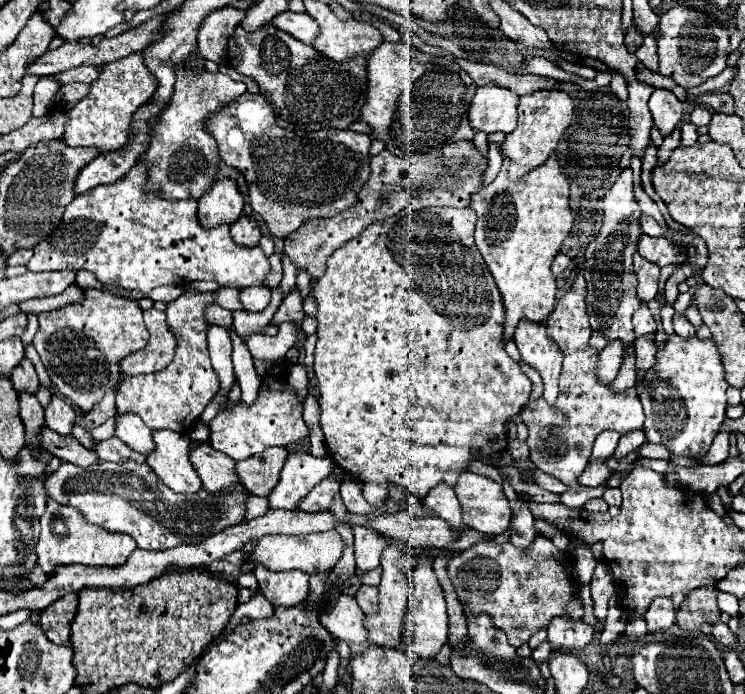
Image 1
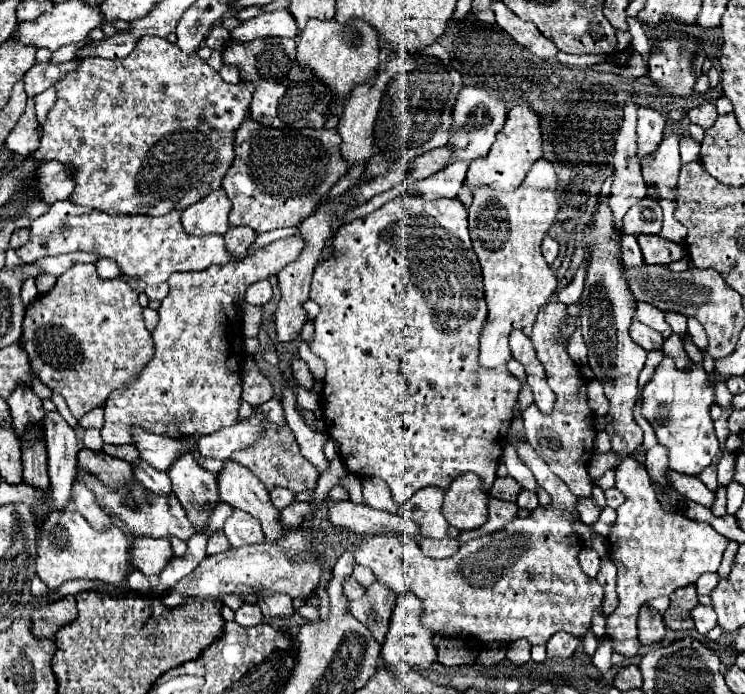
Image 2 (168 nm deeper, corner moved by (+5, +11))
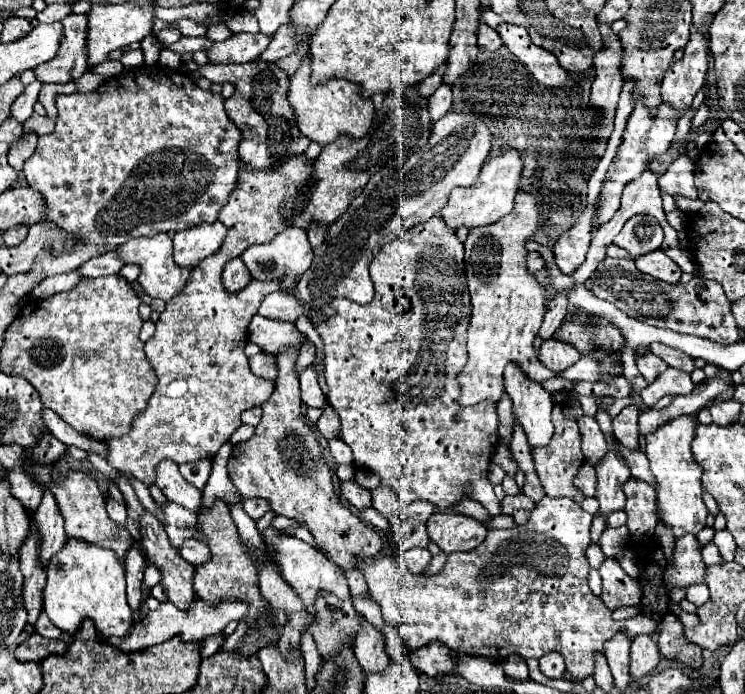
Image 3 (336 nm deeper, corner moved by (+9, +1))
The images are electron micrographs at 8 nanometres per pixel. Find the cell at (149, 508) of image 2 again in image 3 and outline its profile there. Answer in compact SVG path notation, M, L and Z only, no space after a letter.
M183 540L183 544L177 550L179 550L181 558L193 566L203 564L209 558L209 548L205 548L205 544L197 542L197 540Z

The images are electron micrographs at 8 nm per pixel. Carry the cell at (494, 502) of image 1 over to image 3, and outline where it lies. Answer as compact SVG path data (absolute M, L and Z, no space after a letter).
M447 508L443 512L431 514L427 522L427 532L433 542L439 544L443 552L469 552L479 546L485 536L487 528L465 514L455 514L455 510Z

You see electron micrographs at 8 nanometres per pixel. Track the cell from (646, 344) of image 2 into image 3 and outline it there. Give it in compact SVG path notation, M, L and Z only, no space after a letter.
M647 350L637 356L637 368L647 382L653 382L653 378L657 378L667 368L667 364L661 358L657 358L651 350Z

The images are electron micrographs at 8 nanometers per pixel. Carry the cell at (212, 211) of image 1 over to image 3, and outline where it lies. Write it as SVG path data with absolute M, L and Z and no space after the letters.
M203 222L173 234L173 256L183 268L197 266L203 258L211 256L223 244L227 230L219 222Z

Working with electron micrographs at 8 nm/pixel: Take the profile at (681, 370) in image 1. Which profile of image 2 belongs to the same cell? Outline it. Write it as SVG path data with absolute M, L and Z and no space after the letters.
M663 358L653 380L643 388L643 416L653 426L657 442L667 448L669 470L687 476L699 476L719 452L713 420L709 416L715 390L707 382L709 376L701 364L691 364L689 370L681 372L675 368L673 358Z

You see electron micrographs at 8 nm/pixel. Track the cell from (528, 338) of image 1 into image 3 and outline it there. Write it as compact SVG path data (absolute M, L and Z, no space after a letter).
M509 362L505 368L505 390L513 400L513 414L527 432L529 446L545 446L553 434L551 394L527 378L519 364Z

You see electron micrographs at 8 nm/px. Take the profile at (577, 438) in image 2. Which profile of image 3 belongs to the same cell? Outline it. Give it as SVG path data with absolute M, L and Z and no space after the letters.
M555 404L553 406L553 424L555 424L555 434L551 438L551 442L547 446L539 446L533 448L533 462L535 462L535 470L539 474L541 486L545 490L547 496L553 498L571 498L573 502L581 504L583 502L583 492L573 484L573 478L577 476L579 468L585 462L585 456L581 452L581 436L579 436L579 428L575 420L569 420L563 412L563 404Z

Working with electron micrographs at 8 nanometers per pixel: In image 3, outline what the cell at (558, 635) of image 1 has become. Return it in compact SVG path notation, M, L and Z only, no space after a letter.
M551 652L543 658L539 658L539 666L547 678L561 678L565 672L565 662L559 652Z

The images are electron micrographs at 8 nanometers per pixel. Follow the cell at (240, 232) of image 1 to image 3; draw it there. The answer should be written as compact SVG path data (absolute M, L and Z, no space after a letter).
M241 256L237 258L231 258L225 268L223 268L223 284L227 290L235 292L235 290L241 290L243 286L247 286L251 280L251 274L247 270L247 266L243 264Z

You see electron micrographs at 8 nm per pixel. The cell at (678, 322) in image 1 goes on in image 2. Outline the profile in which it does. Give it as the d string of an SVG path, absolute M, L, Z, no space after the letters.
M691 336L685 338L685 350L687 350L687 354L689 354L689 358L691 358L693 364L701 364L703 362L703 352L693 344Z

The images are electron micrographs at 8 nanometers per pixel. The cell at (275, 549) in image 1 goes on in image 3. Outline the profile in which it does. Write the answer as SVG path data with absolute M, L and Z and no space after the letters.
M195 596L191 606L187 610L177 608L173 602L159 602L157 610L149 610L143 618L141 624L135 626L135 630L125 638L125 642L119 646L121 650L127 652L135 652L135 650L143 650L147 646L155 646L165 642L167 638L179 634L185 642L193 642L193 640L205 640L209 636L213 636L215 632L223 630L227 626L227 622L231 620L243 620L249 614L249 602L247 600L225 600L225 602L217 602L217 604L209 604L207 600Z

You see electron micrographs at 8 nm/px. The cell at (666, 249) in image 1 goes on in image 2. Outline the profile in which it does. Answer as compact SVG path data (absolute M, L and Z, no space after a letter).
M637 236L645 264L671 264L683 260L687 250L683 244L669 242L661 236Z

